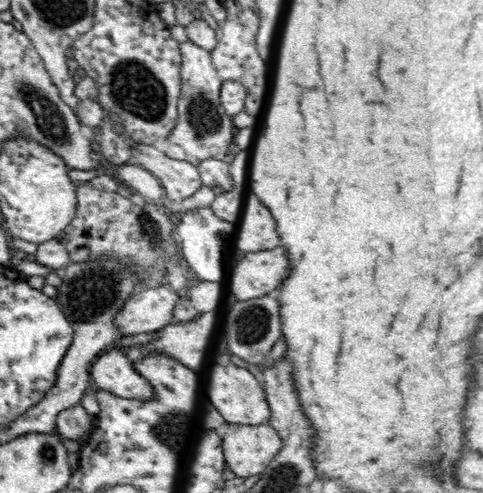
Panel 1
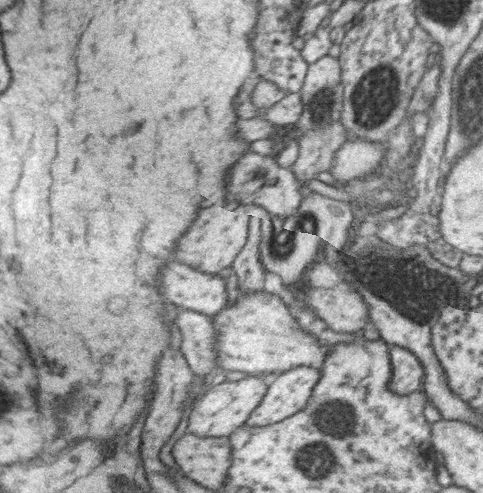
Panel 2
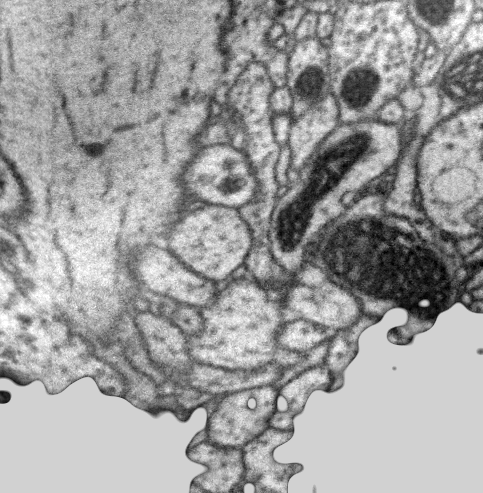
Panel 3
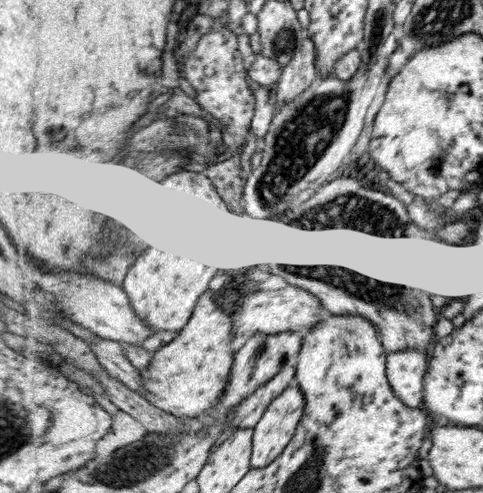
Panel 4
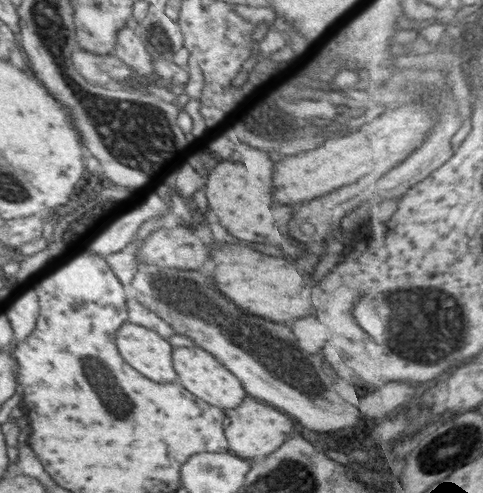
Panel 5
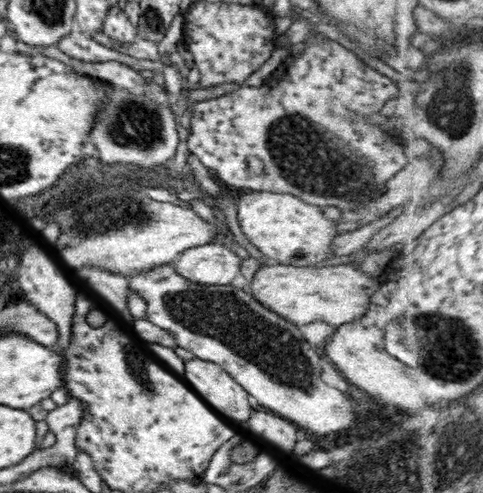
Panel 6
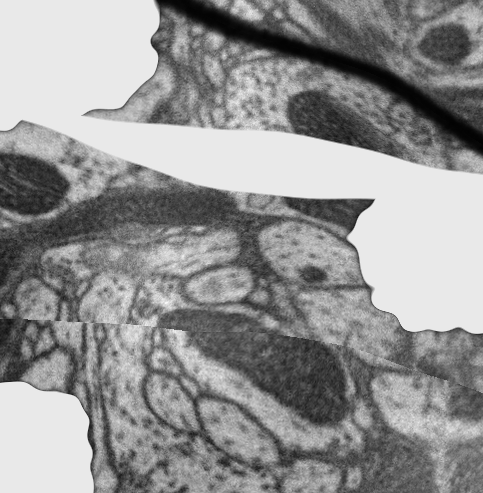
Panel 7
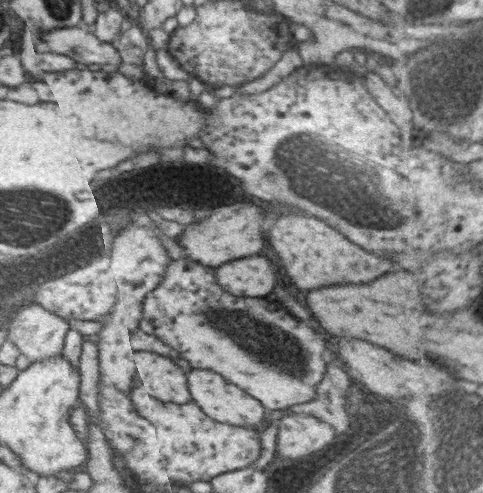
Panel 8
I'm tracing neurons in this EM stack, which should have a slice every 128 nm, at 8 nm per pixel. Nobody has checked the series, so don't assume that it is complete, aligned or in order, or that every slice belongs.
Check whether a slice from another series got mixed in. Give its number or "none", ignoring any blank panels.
none

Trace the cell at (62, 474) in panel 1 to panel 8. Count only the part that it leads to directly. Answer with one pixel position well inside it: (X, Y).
(31, 416)

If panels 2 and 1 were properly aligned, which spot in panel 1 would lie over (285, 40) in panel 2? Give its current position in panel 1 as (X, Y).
(234, 14)

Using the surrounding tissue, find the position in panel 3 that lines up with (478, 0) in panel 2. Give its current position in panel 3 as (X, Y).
(469, 8)

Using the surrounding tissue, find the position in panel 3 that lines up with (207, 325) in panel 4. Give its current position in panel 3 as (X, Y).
(238, 290)

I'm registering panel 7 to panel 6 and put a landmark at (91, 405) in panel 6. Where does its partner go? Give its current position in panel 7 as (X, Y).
(104, 477)

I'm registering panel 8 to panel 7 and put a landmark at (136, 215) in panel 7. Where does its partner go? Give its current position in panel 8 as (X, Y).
(123, 204)

